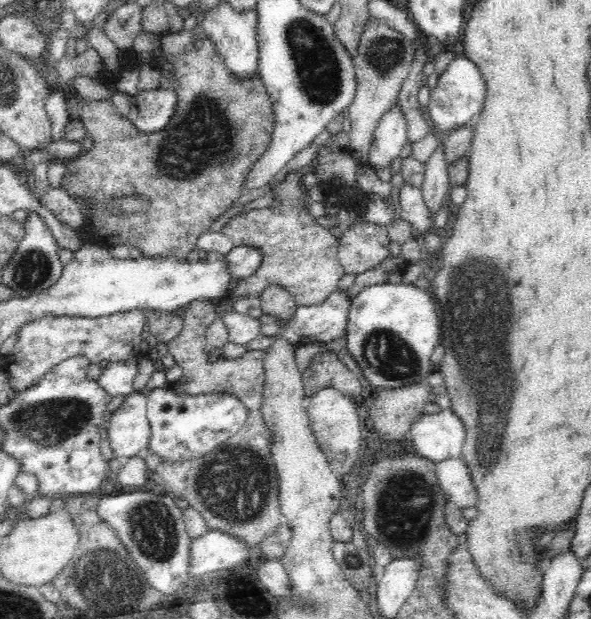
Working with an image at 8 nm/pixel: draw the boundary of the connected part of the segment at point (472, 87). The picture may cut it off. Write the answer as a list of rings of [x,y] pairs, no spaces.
[[[462,53],[455,54],[445,72],[439,75],[437,86],[432,88],[428,106],[433,126],[439,134],[439,144],[443,144],[443,136],[457,126],[472,125],[473,117],[480,114],[485,99],[486,82],[477,65],[465,62]]]

